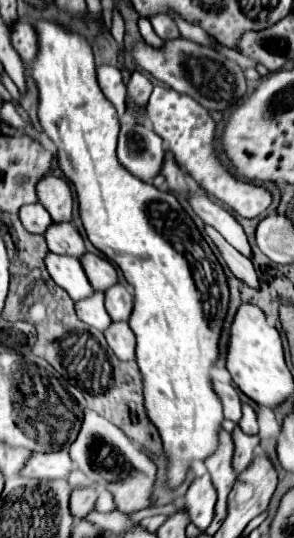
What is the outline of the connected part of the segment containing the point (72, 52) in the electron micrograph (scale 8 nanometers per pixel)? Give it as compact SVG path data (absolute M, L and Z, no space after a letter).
M56 20L32 22L38 34L38 54L30 66L30 76L38 88L38 120L44 134L58 148L58 164L64 176L74 184L80 218L90 242L118 268L128 284L134 286L134 310L130 328L136 334L136 362L144 384L144 408L150 422L158 428L168 458L166 488L178 488L192 468L194 460L206 460L218 450L224 422L222 402L212 388L210 370L218 362L220 334L228 312L230 290L220 262L202 238L194 220L186 214L172 192L160 192L148 182L132 176L116 158L116 140L120 122L116 108L106 100L96 82L96 64L88 40L70 32Z

